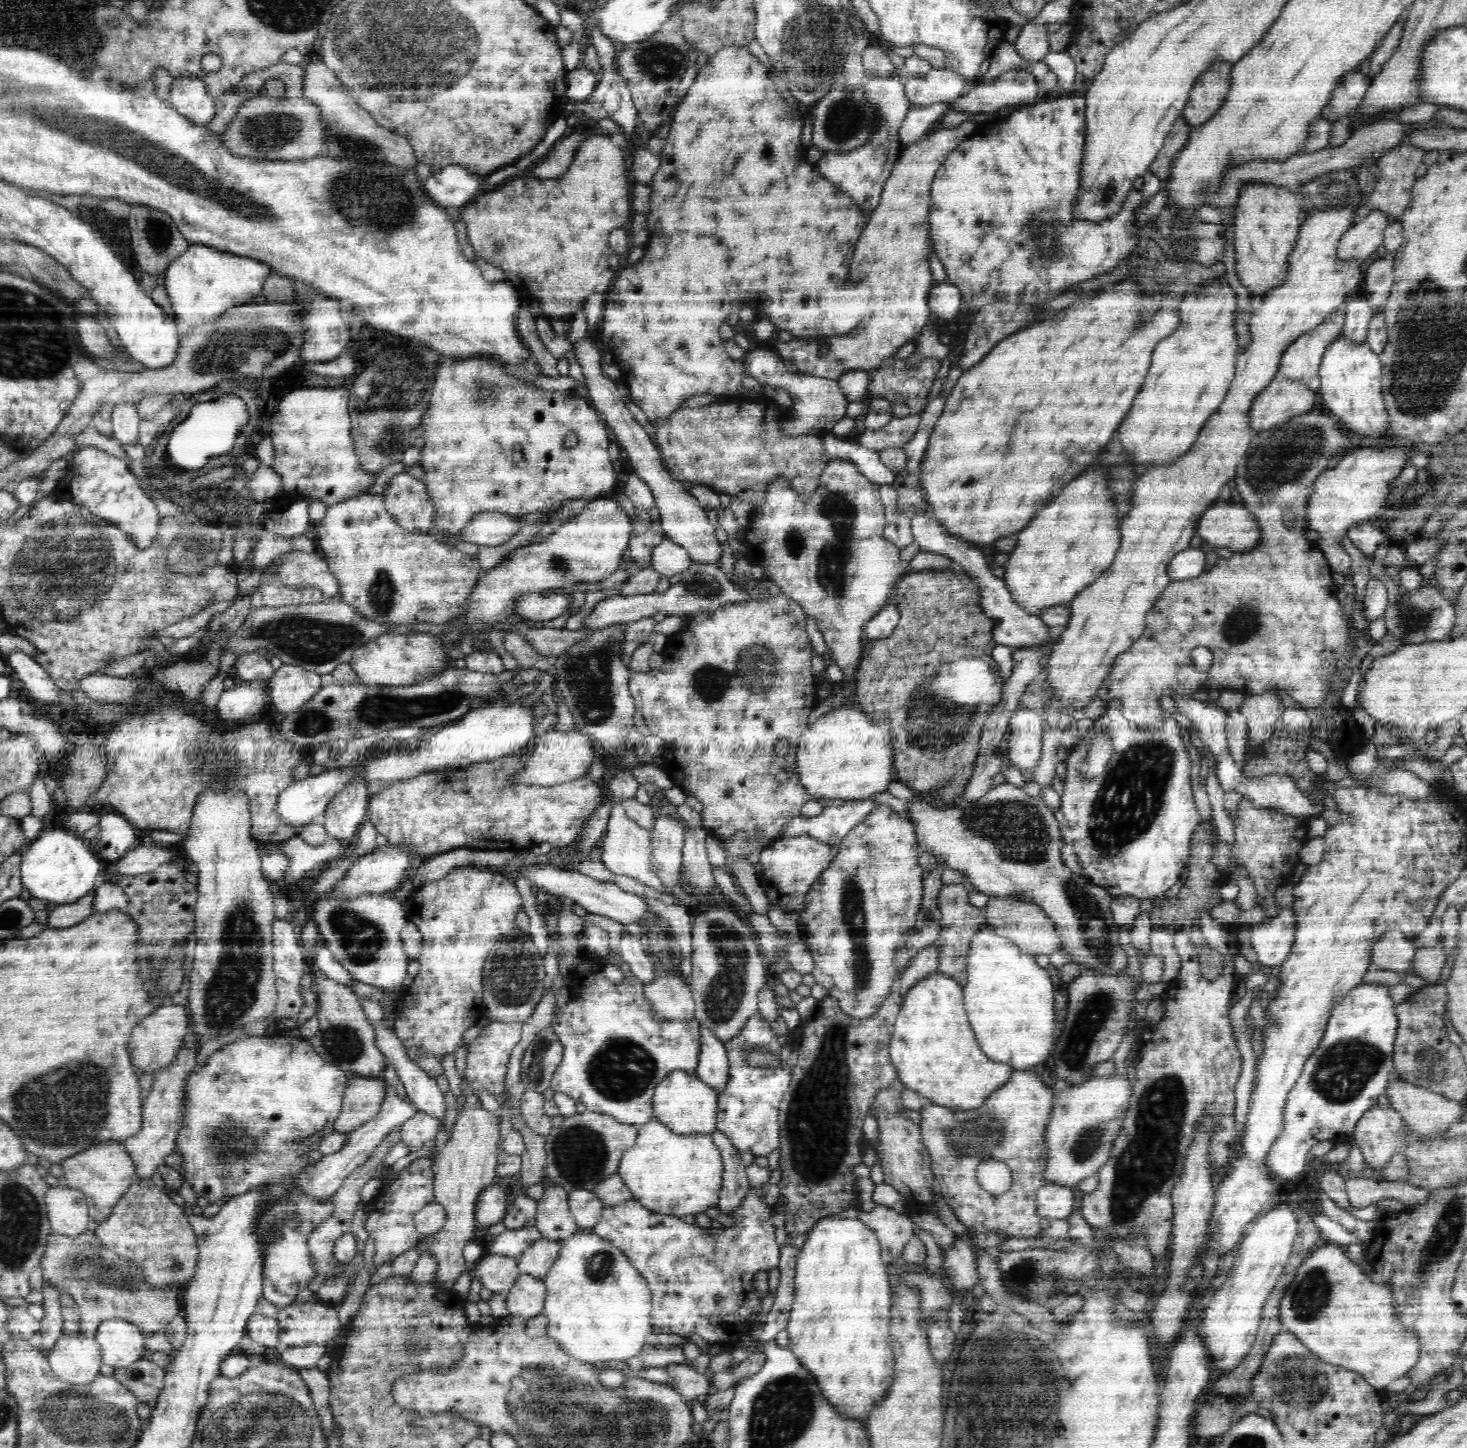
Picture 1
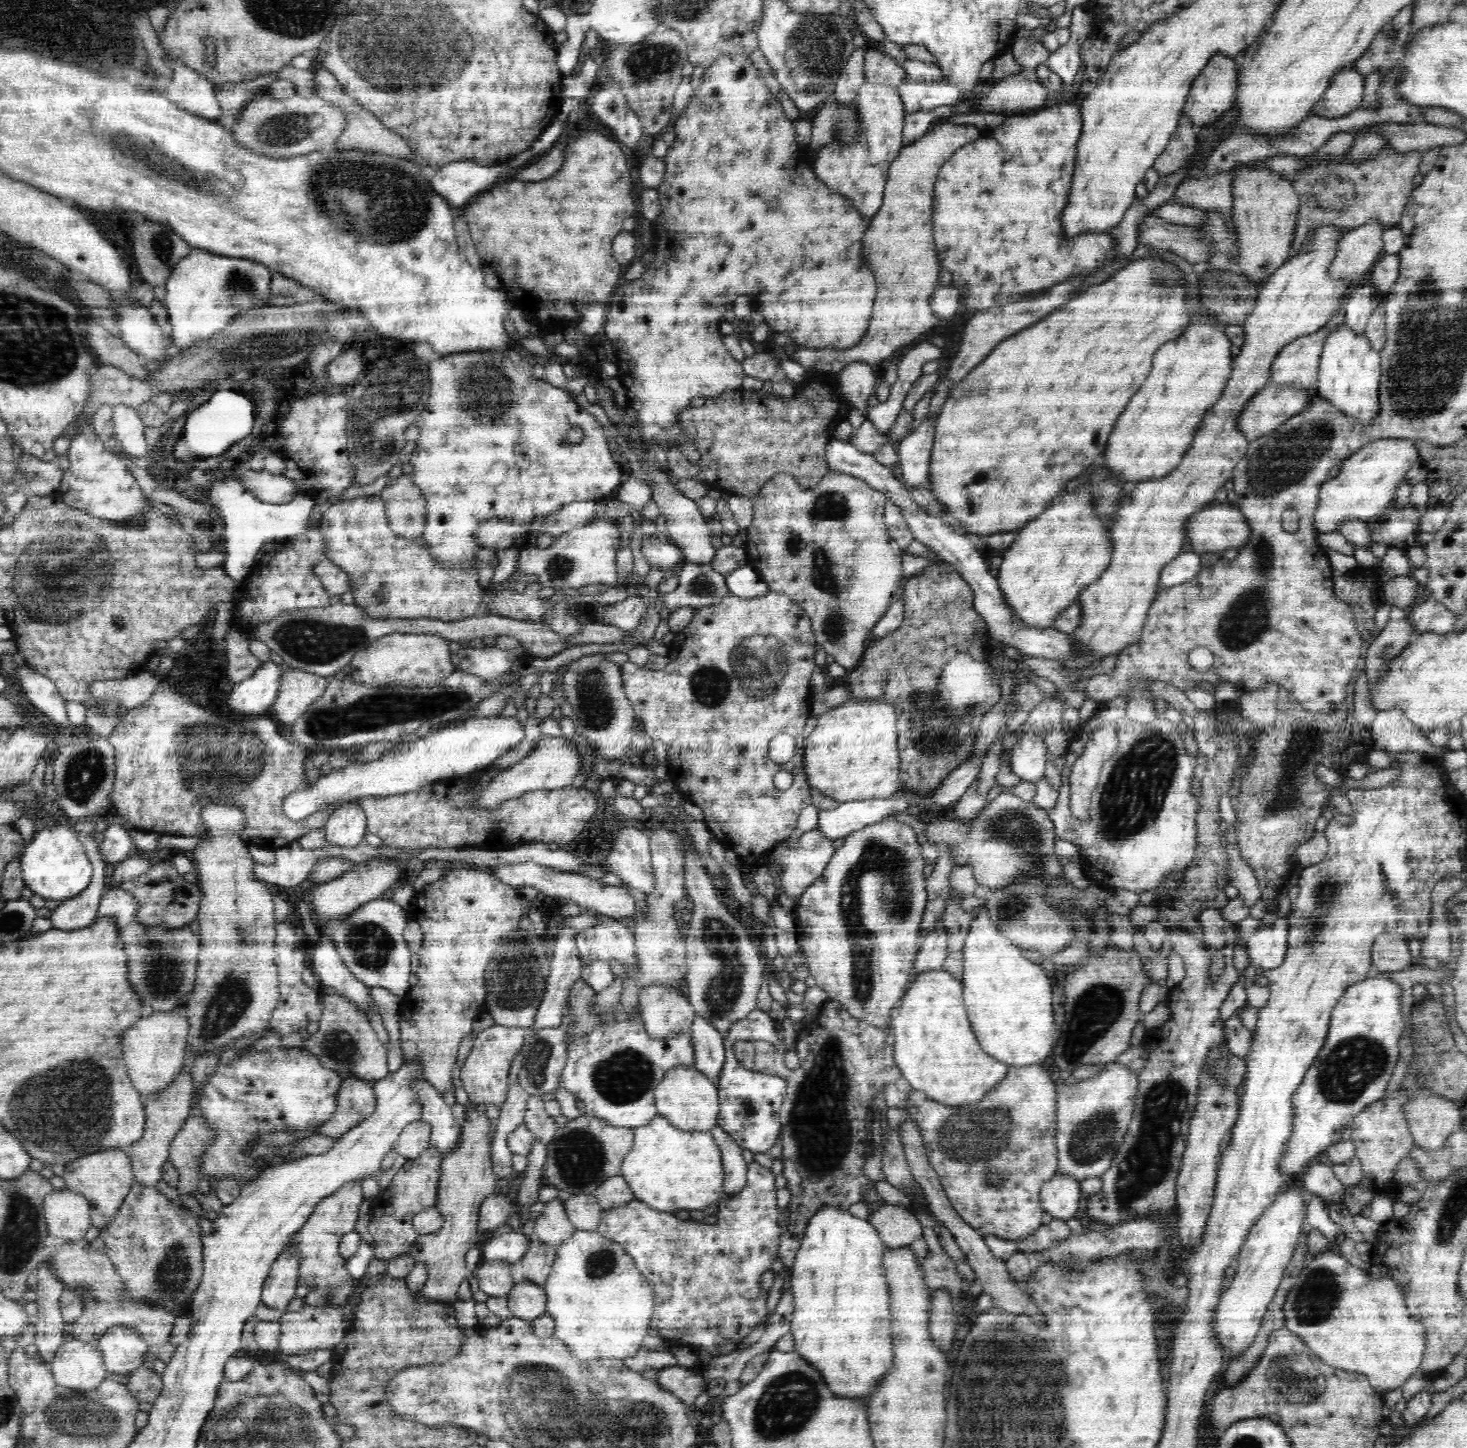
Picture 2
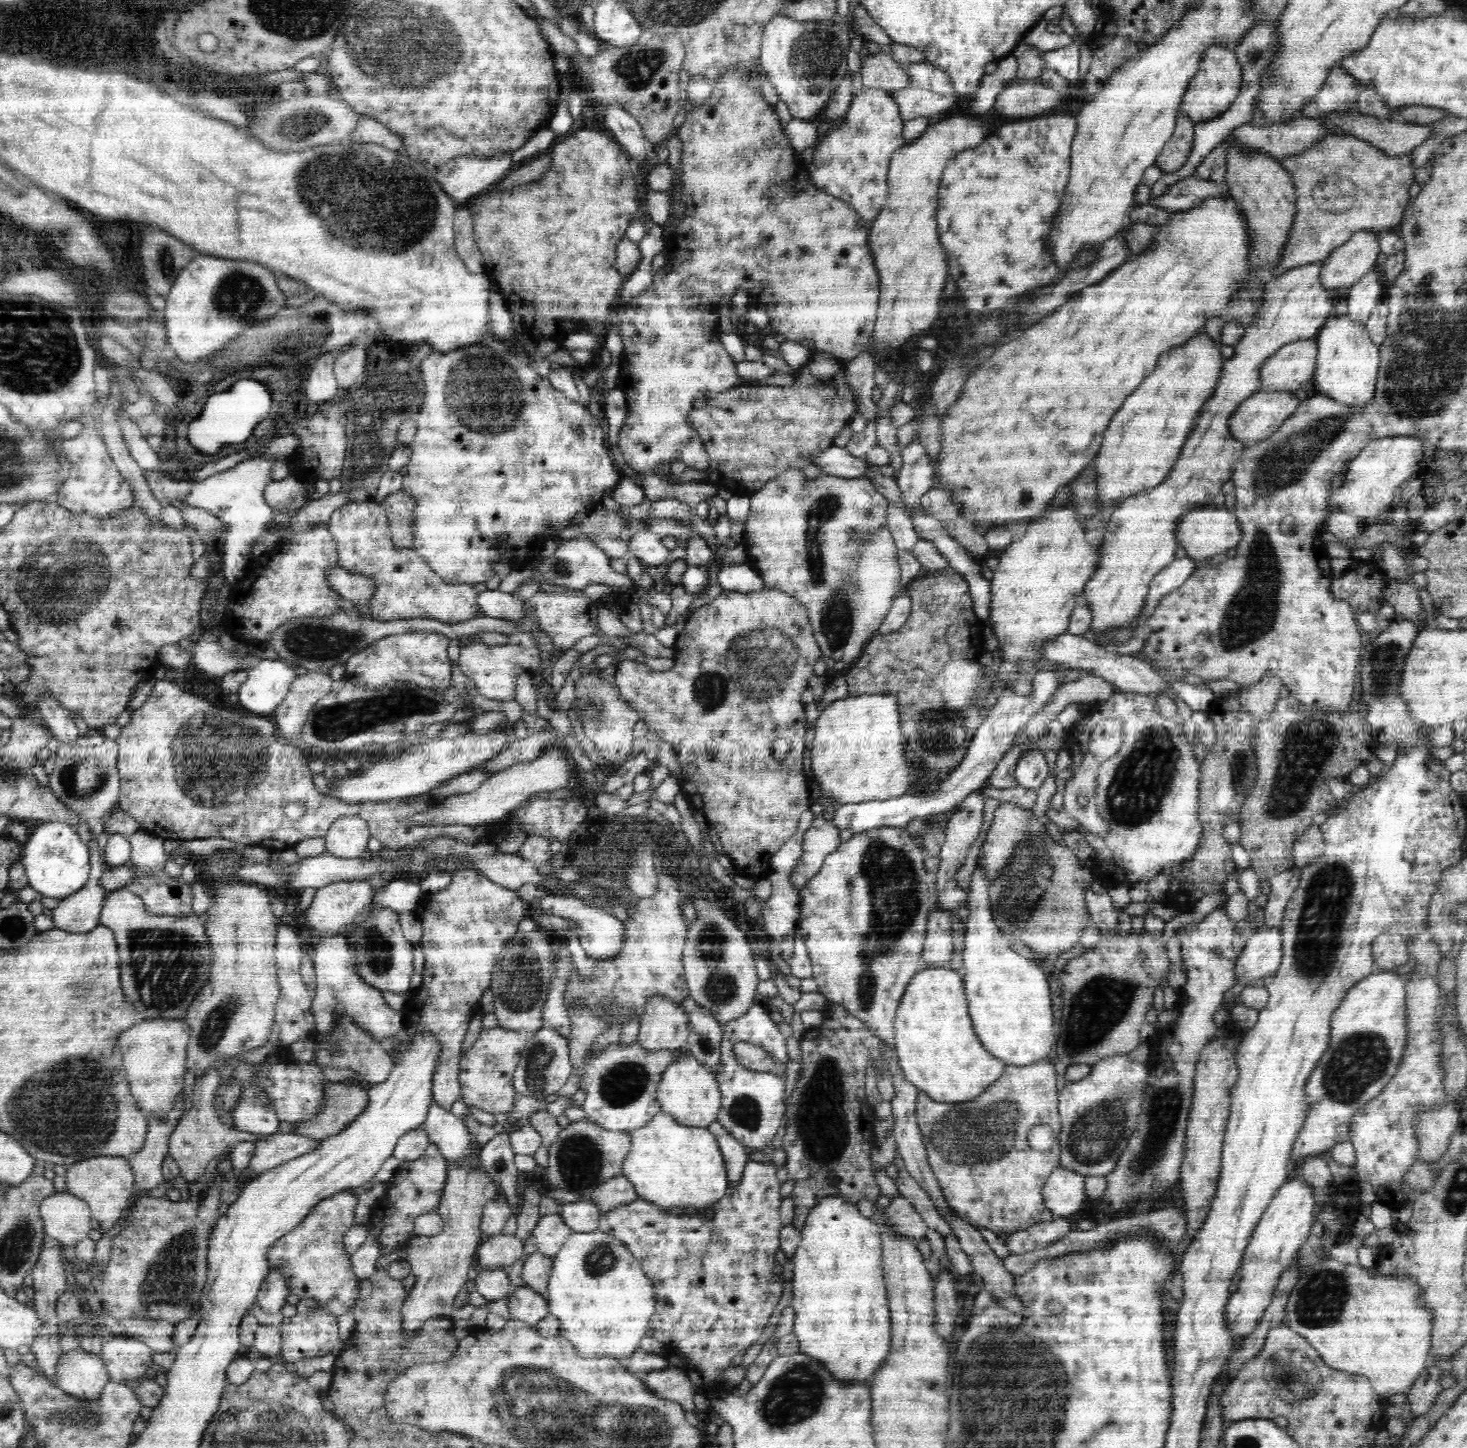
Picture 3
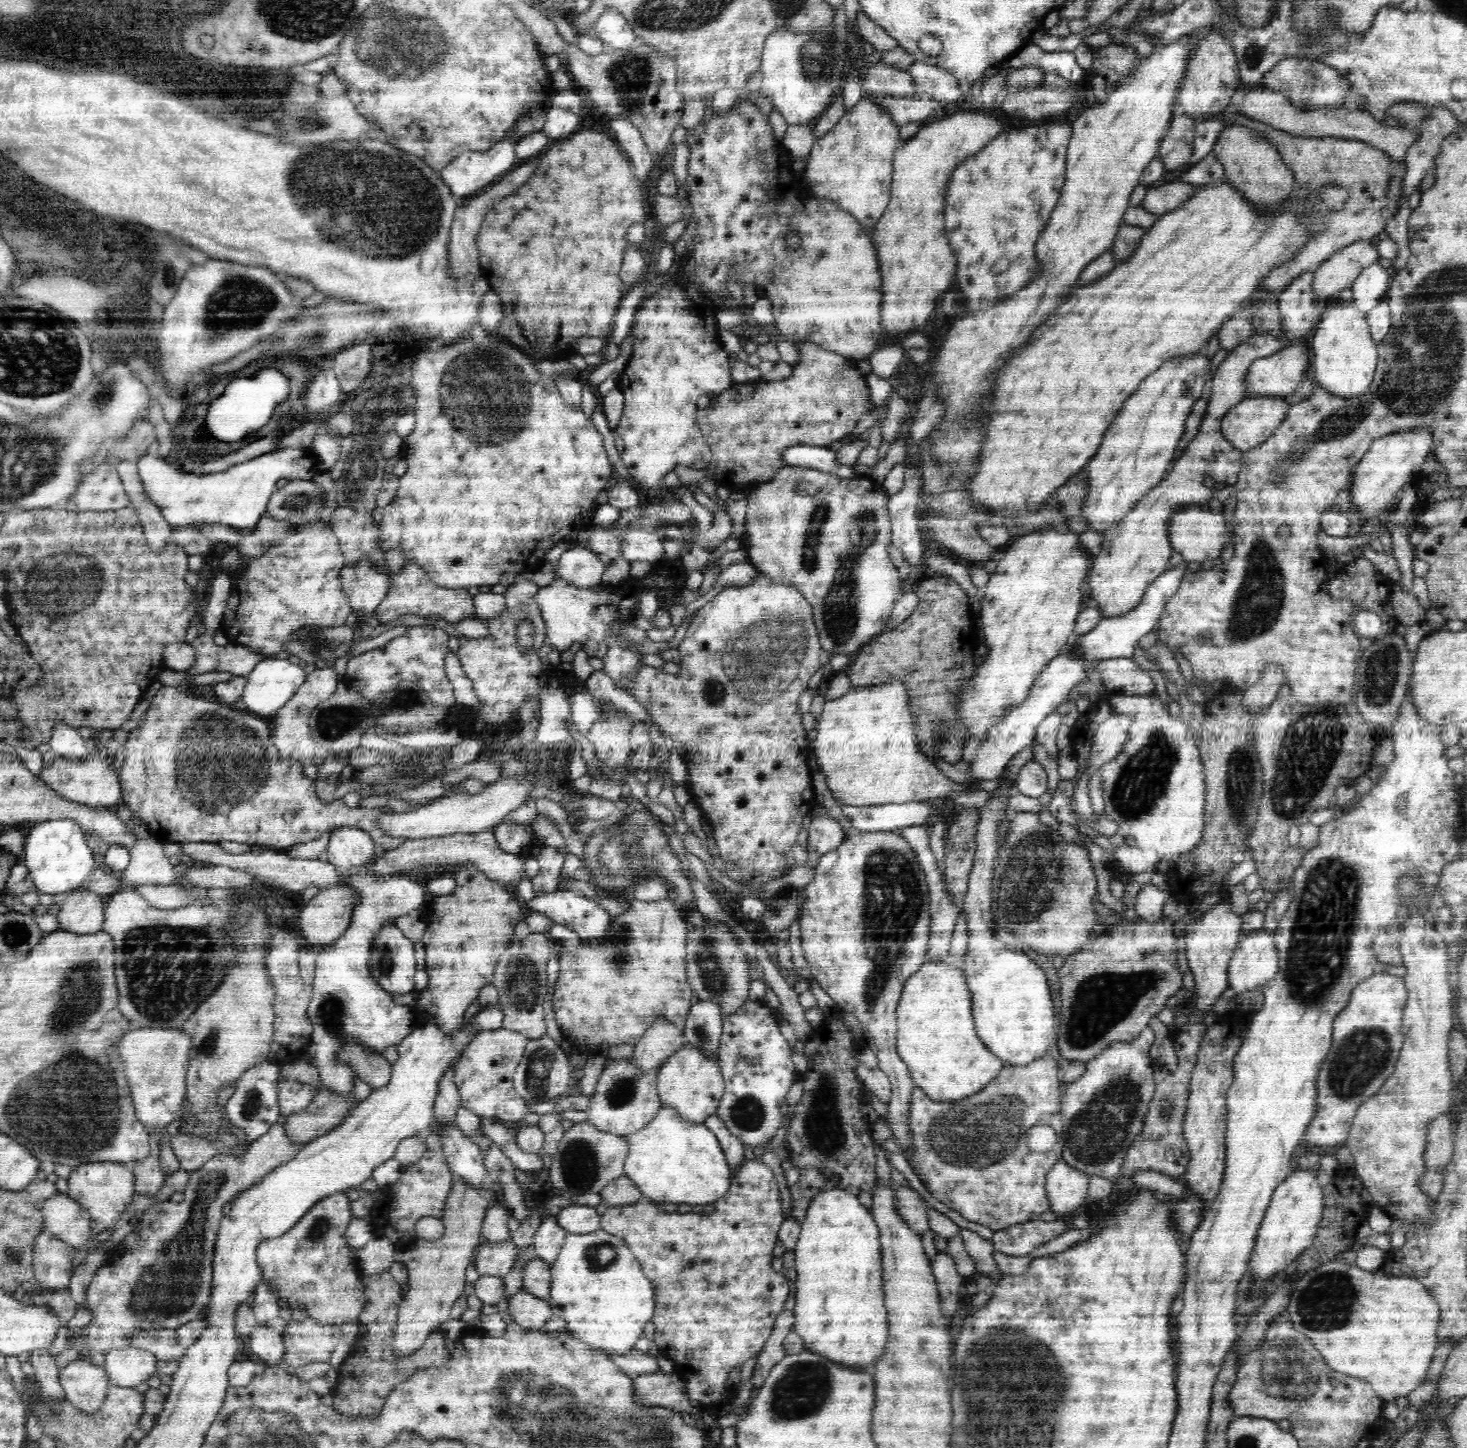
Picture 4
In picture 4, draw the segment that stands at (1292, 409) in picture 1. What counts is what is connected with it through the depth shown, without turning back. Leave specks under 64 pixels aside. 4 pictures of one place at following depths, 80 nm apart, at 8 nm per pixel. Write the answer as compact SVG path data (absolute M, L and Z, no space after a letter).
M1282 397L1242 399L1222 418L1221 433L1232 447L1250 451L1274 434L1290 407Z

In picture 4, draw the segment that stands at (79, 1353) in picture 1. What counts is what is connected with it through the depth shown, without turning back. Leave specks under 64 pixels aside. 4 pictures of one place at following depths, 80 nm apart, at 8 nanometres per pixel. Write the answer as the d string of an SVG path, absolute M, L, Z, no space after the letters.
M80 1357L59 1369L59 1381L65 1400L86 1415L94 1415L101 1410L110 1385L105 1367Z

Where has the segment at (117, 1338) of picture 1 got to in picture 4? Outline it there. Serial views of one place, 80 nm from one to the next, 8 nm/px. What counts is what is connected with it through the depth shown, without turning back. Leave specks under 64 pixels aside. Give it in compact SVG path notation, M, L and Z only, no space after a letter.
M130 1346L125 1350L112 1350L105 1356L105 1371L114 1386L134 1389L157 1374L156 1356L144 1350Z

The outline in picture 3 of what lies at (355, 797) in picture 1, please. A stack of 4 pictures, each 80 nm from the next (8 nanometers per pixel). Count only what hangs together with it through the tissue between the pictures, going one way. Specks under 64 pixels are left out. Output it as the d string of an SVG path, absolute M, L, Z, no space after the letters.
M360 817L336 820L326 834L325 853L336 858L362 859L371 838L368 825Z

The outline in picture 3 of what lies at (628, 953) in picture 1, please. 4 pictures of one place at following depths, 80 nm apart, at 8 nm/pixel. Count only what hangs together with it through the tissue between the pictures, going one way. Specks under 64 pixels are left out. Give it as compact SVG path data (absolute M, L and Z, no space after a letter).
M548 892L541 893L539 904L542 913L575 922L582 949L588 957L596 960L613 959L624 948L626 925L602 905L582 900L574 895L553 895Z

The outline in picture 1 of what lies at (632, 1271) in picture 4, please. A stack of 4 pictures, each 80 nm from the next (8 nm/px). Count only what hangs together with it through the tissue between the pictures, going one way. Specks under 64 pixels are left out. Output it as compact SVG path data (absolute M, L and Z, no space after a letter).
M580 1231L574 1233L570 1238L565 1239L563 1245L560 1247L558 1258L554 1261L554 1264L550 1267L550 1271L543 1279L545 1286L547 1287L547 1298L545 1299L545 1306L543 1314L548 1318L548 1328L546 1328L546 1337L552 1338L568 1355L578 1359L585 1363L594 1362L608 1362L608 1360L626 1360L632 1358L642 1352L644 1346L646 1346L646 1336L651 1332L654 1332L651 1324L651 1291L648 1284L642 1275L638 1273L638 1270L630 1259L614 1244L610 1241L598 1236L595 1231Z

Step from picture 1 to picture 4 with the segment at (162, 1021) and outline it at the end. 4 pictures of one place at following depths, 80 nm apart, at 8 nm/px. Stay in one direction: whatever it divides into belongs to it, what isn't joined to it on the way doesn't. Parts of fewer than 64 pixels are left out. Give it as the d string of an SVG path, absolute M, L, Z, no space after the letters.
M146 1026L129 1030L118 1043L125 1076L138 1120L149 1132L166 1128L182 1114L182 1102L187 1093L187 1073L190 1064L191 1038L180 1030Z

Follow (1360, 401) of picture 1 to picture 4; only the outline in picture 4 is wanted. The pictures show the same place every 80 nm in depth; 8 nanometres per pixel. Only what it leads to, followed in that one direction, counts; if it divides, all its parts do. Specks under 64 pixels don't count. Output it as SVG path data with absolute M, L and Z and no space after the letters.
M1336 299L1327 303L1327 309L1318 328L1310 334L1310 374L1317 385L1342 398L1354 398L1366 394L1372 386L1378 363L1378 348L1367 326L1366 315L1357 310L1354 303L1338 304Z

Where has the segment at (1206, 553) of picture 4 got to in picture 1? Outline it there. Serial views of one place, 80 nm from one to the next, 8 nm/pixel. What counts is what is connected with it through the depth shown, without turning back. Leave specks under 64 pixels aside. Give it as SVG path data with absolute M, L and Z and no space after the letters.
M1228 500L1217 502L1200 515L1195 534L1200 536L1203 542L1214 547L1228 548L1234 553L1241 553L1253 549L1258 544L1261 530L1255 516L1242 503Z

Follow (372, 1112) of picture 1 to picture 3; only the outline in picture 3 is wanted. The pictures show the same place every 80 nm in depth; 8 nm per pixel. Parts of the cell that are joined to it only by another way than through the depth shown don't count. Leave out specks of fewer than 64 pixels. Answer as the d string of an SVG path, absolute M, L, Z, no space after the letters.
M352 1081L324 1082L323 1109L309 1119L294 1123L296 1134L322 1140L344 1130L368 1104L367 1086Z

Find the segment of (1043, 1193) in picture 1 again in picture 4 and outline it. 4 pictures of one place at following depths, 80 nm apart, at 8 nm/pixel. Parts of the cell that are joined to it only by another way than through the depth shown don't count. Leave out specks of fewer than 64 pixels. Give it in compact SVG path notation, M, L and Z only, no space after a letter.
M1058 1160L1046 1175L1046 1196L1056 1214L1072 1212L1086 1200L1090 1175Z

